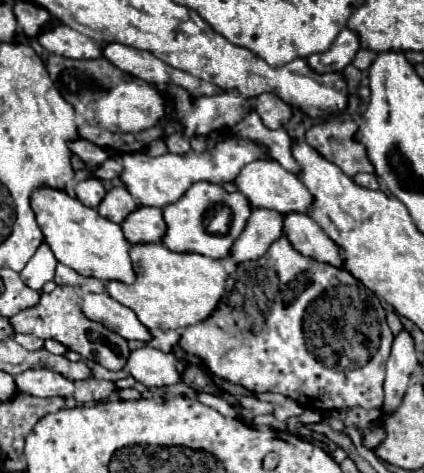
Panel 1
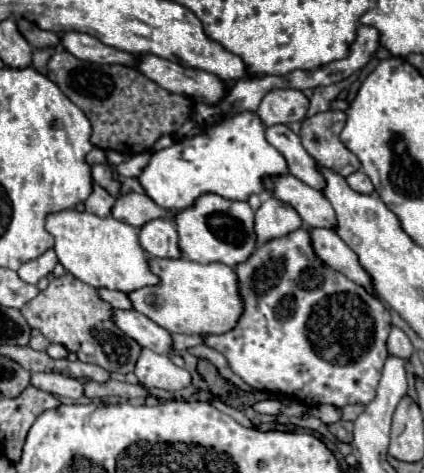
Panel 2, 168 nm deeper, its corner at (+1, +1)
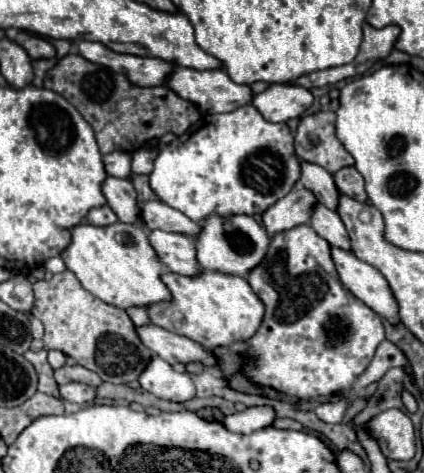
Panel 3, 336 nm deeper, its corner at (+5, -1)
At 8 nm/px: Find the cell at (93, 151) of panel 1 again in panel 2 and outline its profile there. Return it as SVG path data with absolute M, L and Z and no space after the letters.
M93 165L93 181L99 183L105 191L111 191L113 197L121 195L121 183L113 177L113 169L107 165Z

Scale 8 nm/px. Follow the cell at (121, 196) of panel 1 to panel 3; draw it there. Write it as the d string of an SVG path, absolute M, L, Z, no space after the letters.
M159 199L145 201L141 205L139 217L141 217L141 225L147 231L163 229L163 231L173 231L173 233L183 233L183 235L195 237L195 229L199 229L199 223L191 221L187 215L183 215L181 211L165 205Z

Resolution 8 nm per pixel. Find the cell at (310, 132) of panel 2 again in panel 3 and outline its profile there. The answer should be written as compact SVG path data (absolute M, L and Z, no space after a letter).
M317 111L299 121L295 133L295 153L309 163L321 165L331 175L343 167L353 165L353 157L335 137L333 111Z

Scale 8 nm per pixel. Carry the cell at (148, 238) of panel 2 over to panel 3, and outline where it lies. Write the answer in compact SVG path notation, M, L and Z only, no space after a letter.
M151 231L149 243L157 253L157 259L173 273L179 275L195 275L199 273L199 265L195 261L195 243L191 237L183 233L169 231Z

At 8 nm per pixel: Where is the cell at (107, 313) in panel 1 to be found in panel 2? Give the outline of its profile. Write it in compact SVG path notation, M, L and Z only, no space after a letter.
M115 309L113 311L113 321L117 323L117 327L133 337L141 347L147 347L155 353L163 353L163 355L169 355L171 349L173 349L173 337L167 329L163 329L161 325L157 325L155 321L151 321L149 317L141 315L139 311L135 309L129 309L129 311L121 311L121 309Z

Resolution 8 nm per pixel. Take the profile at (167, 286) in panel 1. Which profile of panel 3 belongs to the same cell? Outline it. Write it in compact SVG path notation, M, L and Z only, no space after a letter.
M201 271L193 277L165 273L161 275L161 281L171 291L171 299L147 305L147 315L151 323L171 333L183 335L203 345L205 349L249 339L261 325L263 303L259 301L259 297L253 293L253 289L243 277L227 275L219 271Z

